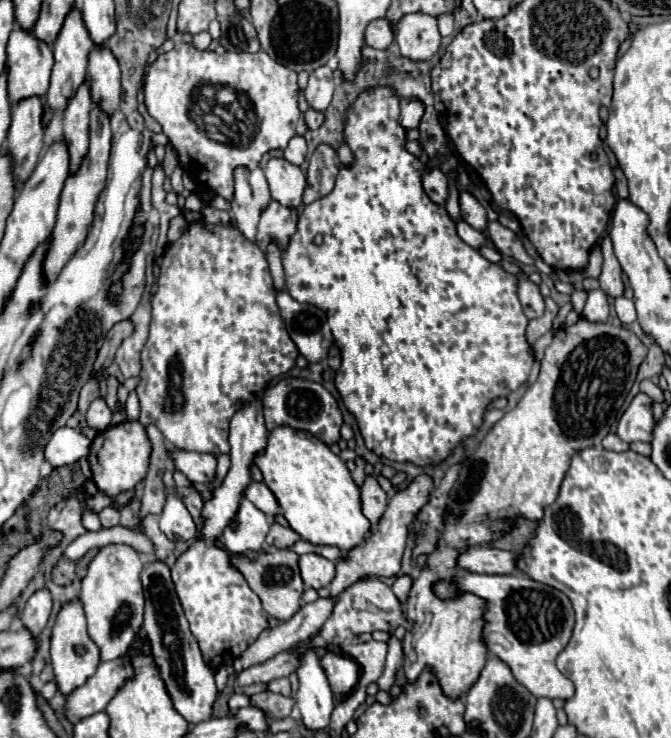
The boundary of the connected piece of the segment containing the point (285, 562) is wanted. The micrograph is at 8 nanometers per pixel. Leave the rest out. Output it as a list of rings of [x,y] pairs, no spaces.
[[[270,548],[268,552],[258,554],[256,560],[248,560],[244,556],[234,556],[232,562],[244,574],[246,582],[250,584],[250,588],[260,596],[264,610],[272,618],[276,618],[276,620],[290,620],[290,616],[294,616],[294,612],[298,612],[300,598],[302,598],[302,592],[304,592],[304,582],[300,578],[298,554],[296,552]]]

